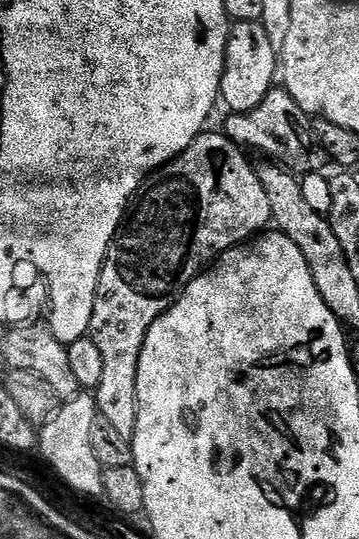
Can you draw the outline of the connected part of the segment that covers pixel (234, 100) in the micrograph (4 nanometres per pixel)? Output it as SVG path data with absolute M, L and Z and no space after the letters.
M234 22L230 28L228 44L226 45L226 59L224 60L224 72L222 73L221 105L231 114L247 114L268 96L270 90L275 89L276 79L280 74L280 52L272 48L268 40L268 32L264 32L261 22Z

